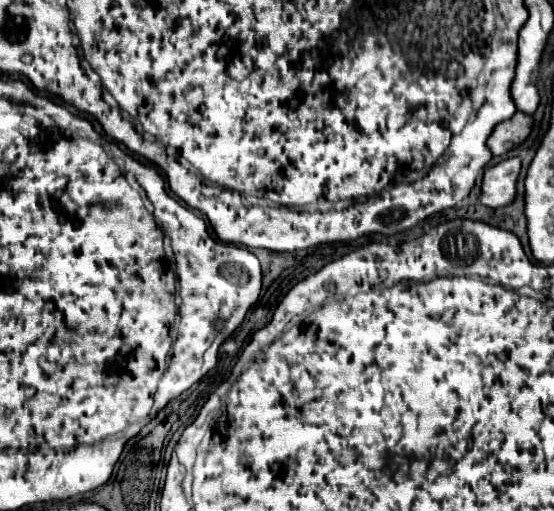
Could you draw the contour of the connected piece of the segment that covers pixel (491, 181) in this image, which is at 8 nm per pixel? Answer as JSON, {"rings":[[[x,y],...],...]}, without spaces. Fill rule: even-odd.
{"rings":[[[520,156],[506,158],[494,164],[492,168],[486,168],[480,202],[490,208],[500,208],[510,204],[516,198],[516,182],[520,176],[520,168],[522,168]]]}

